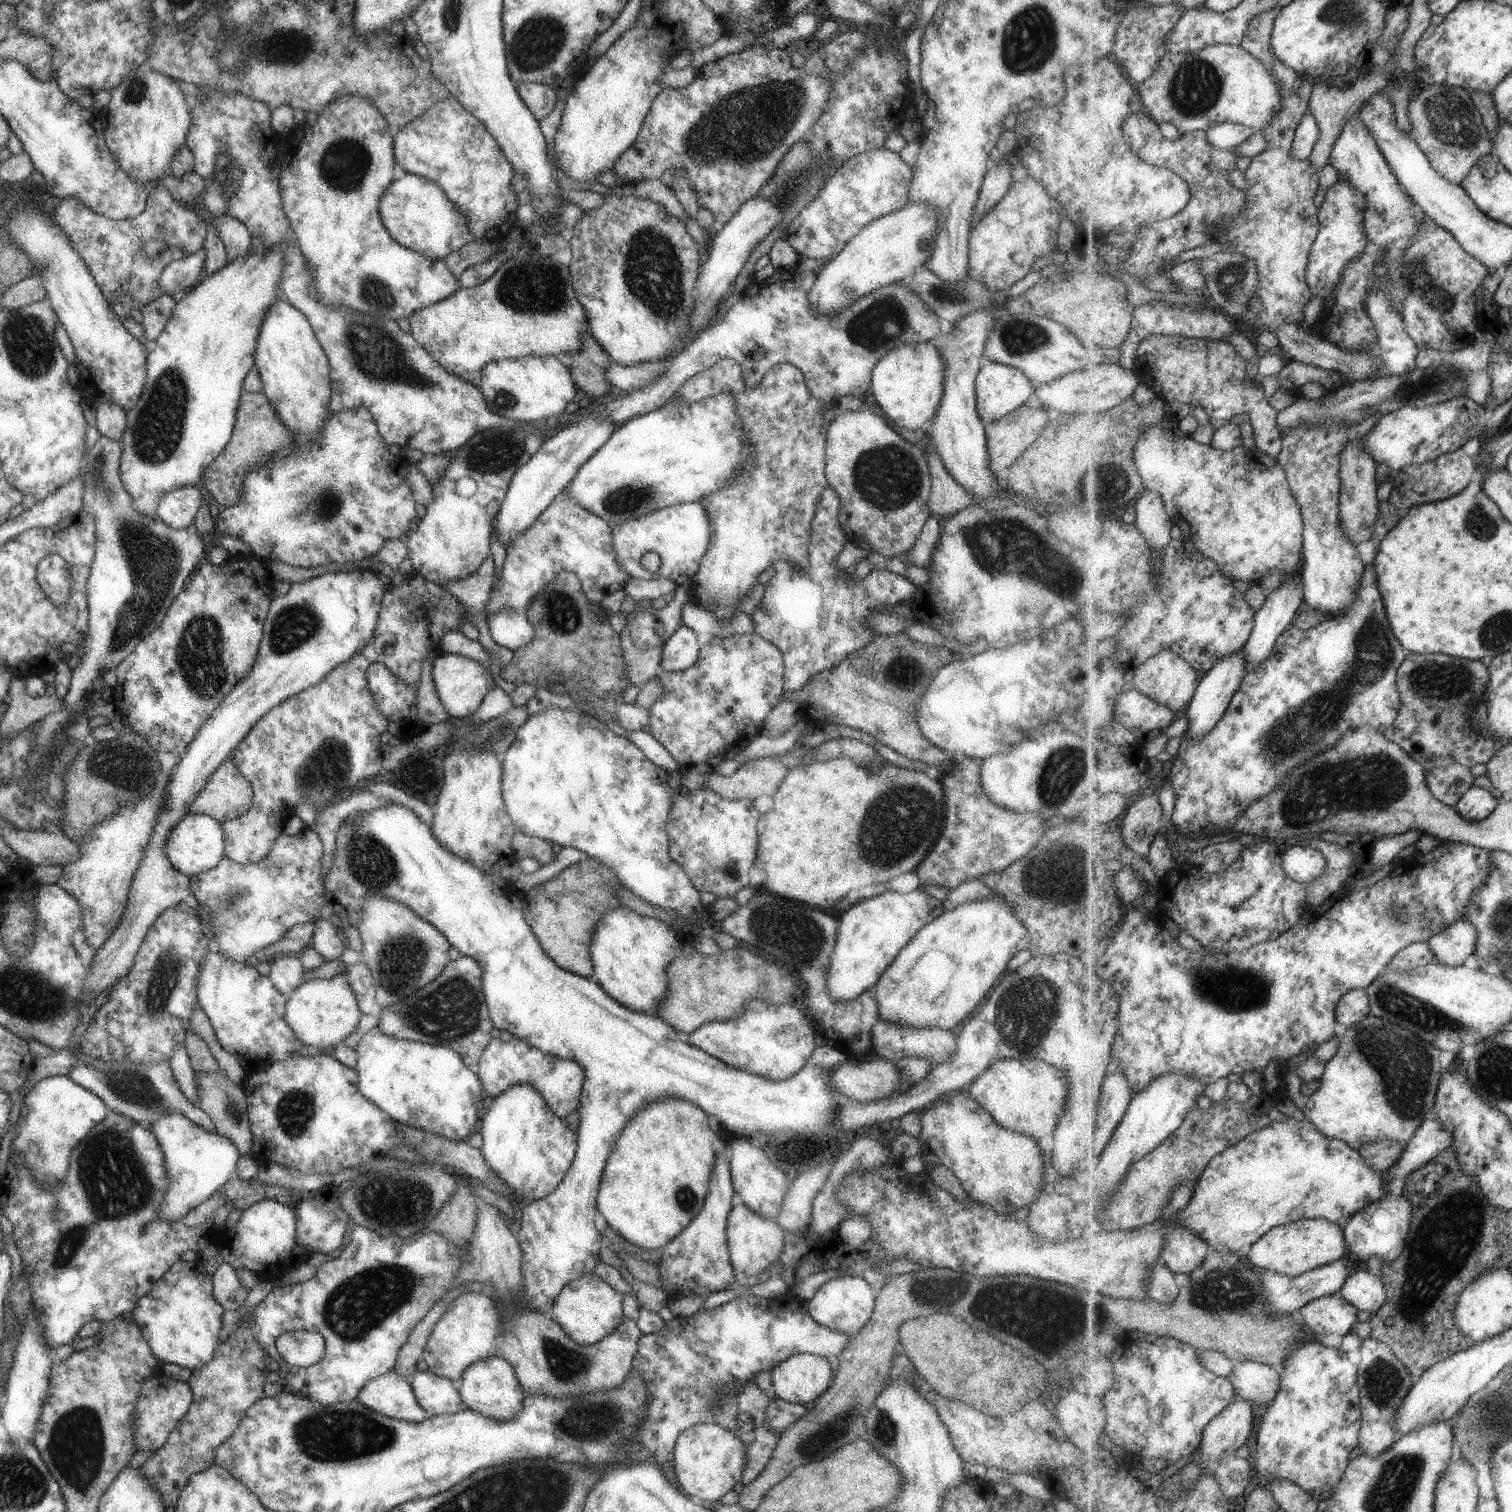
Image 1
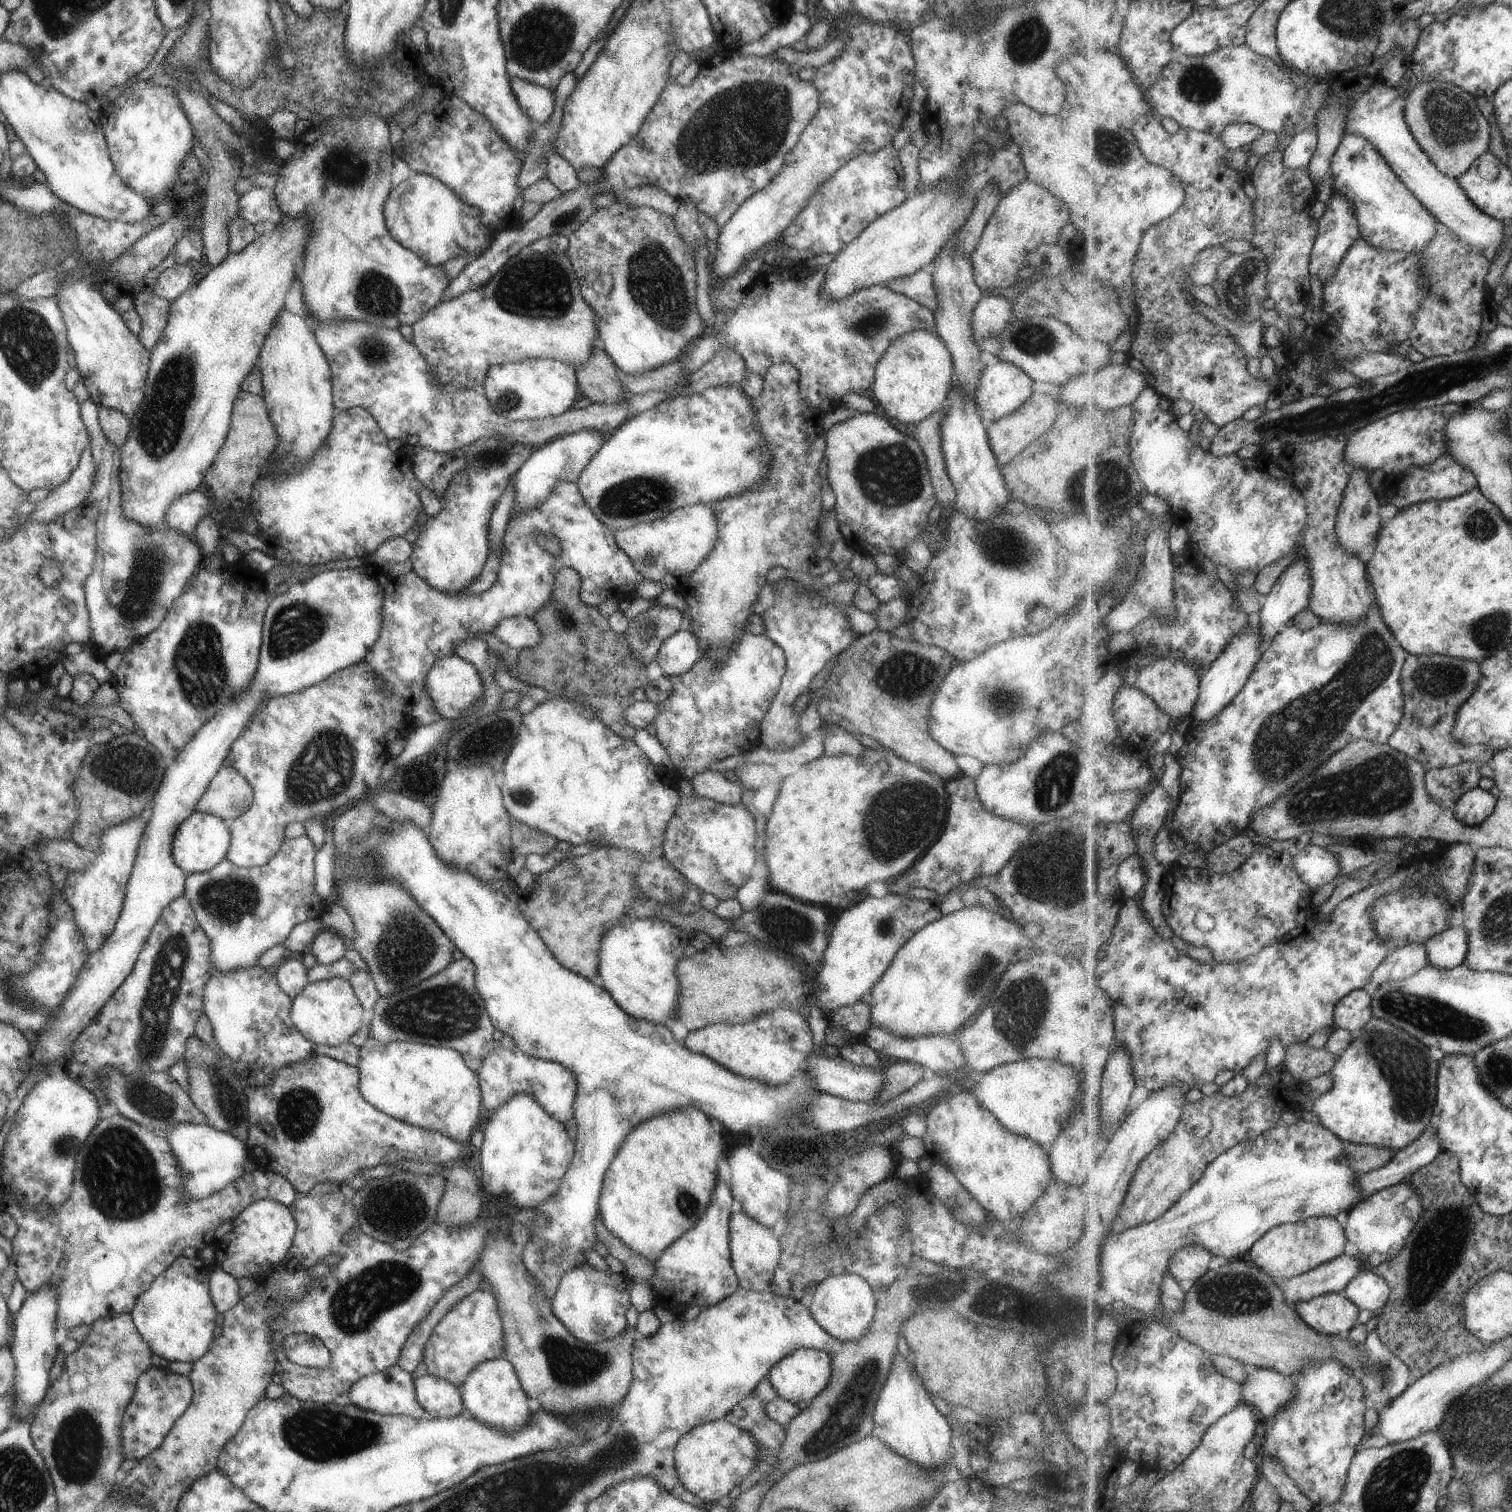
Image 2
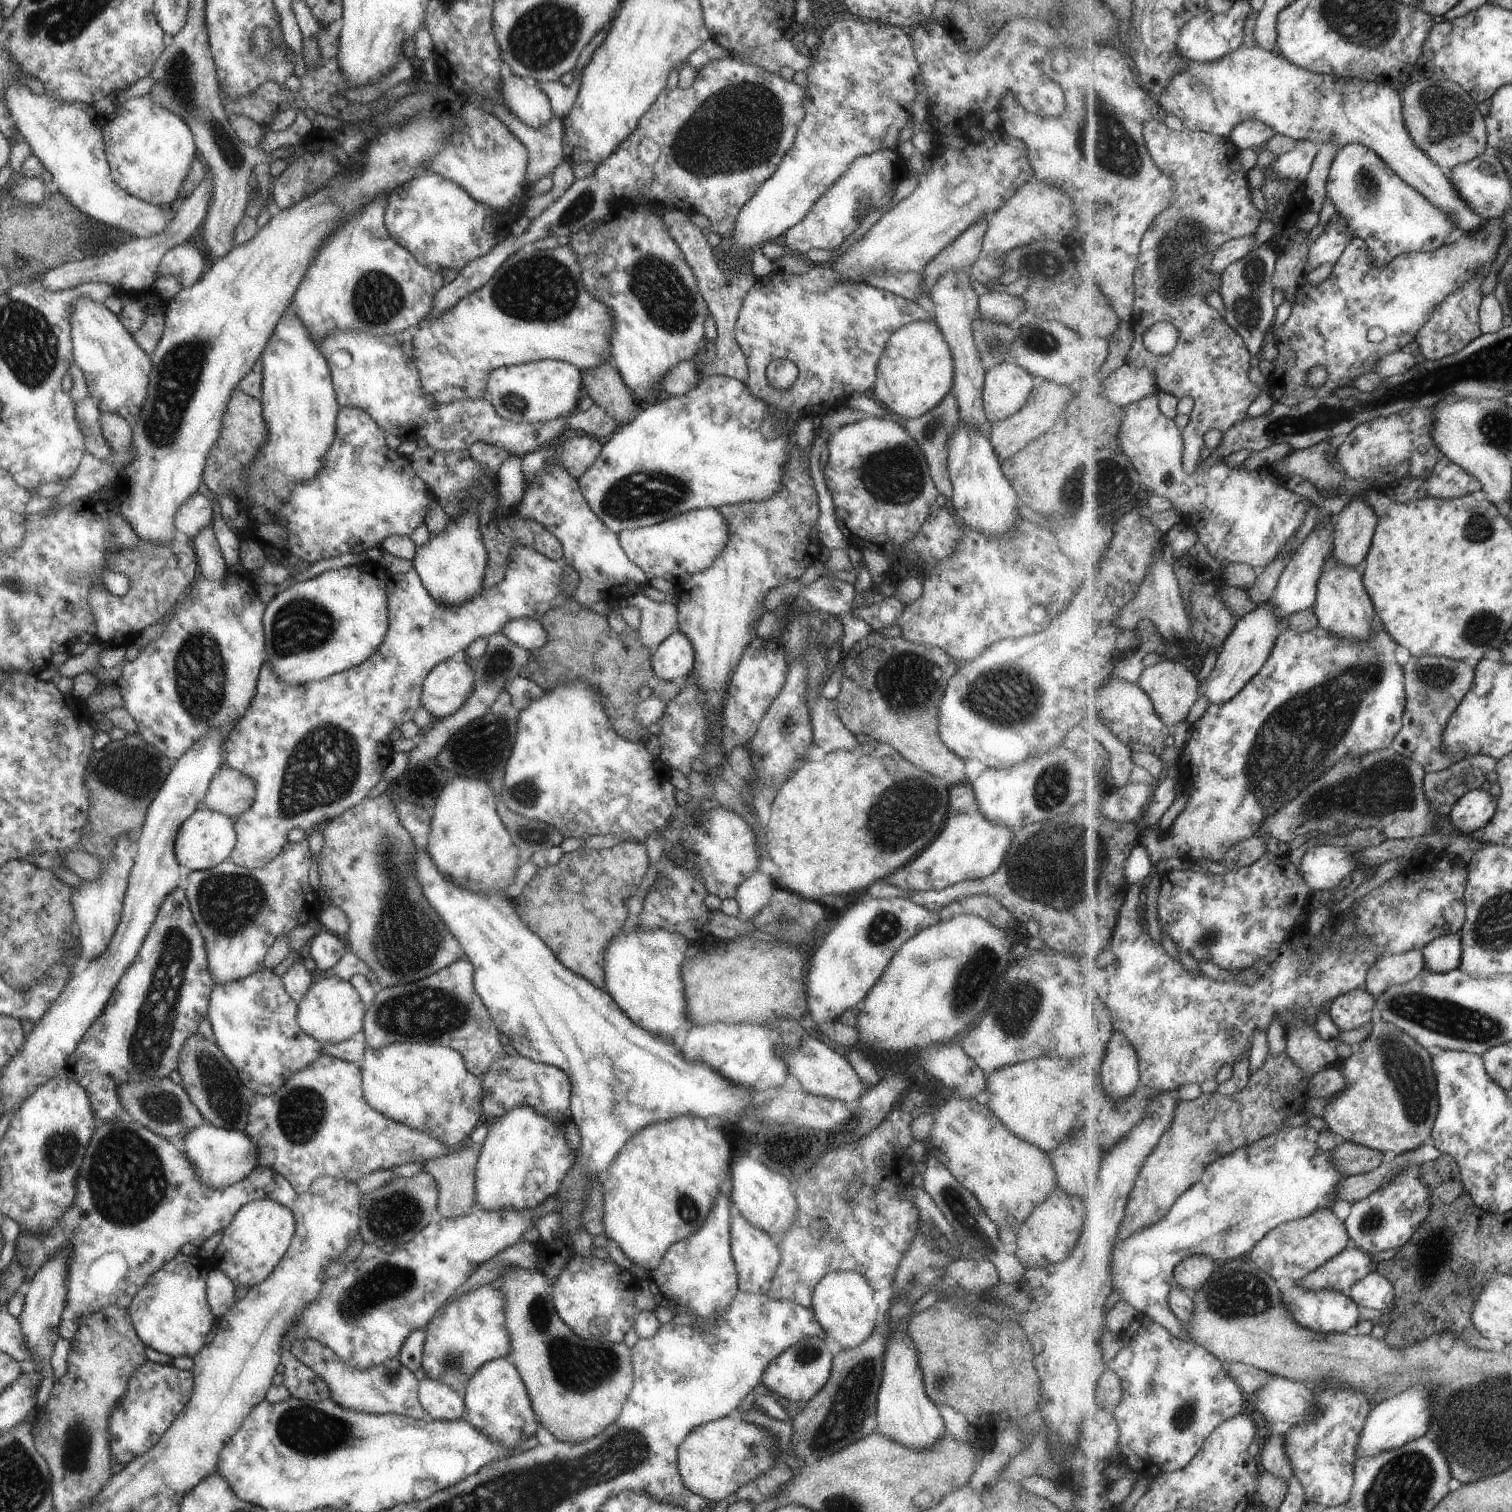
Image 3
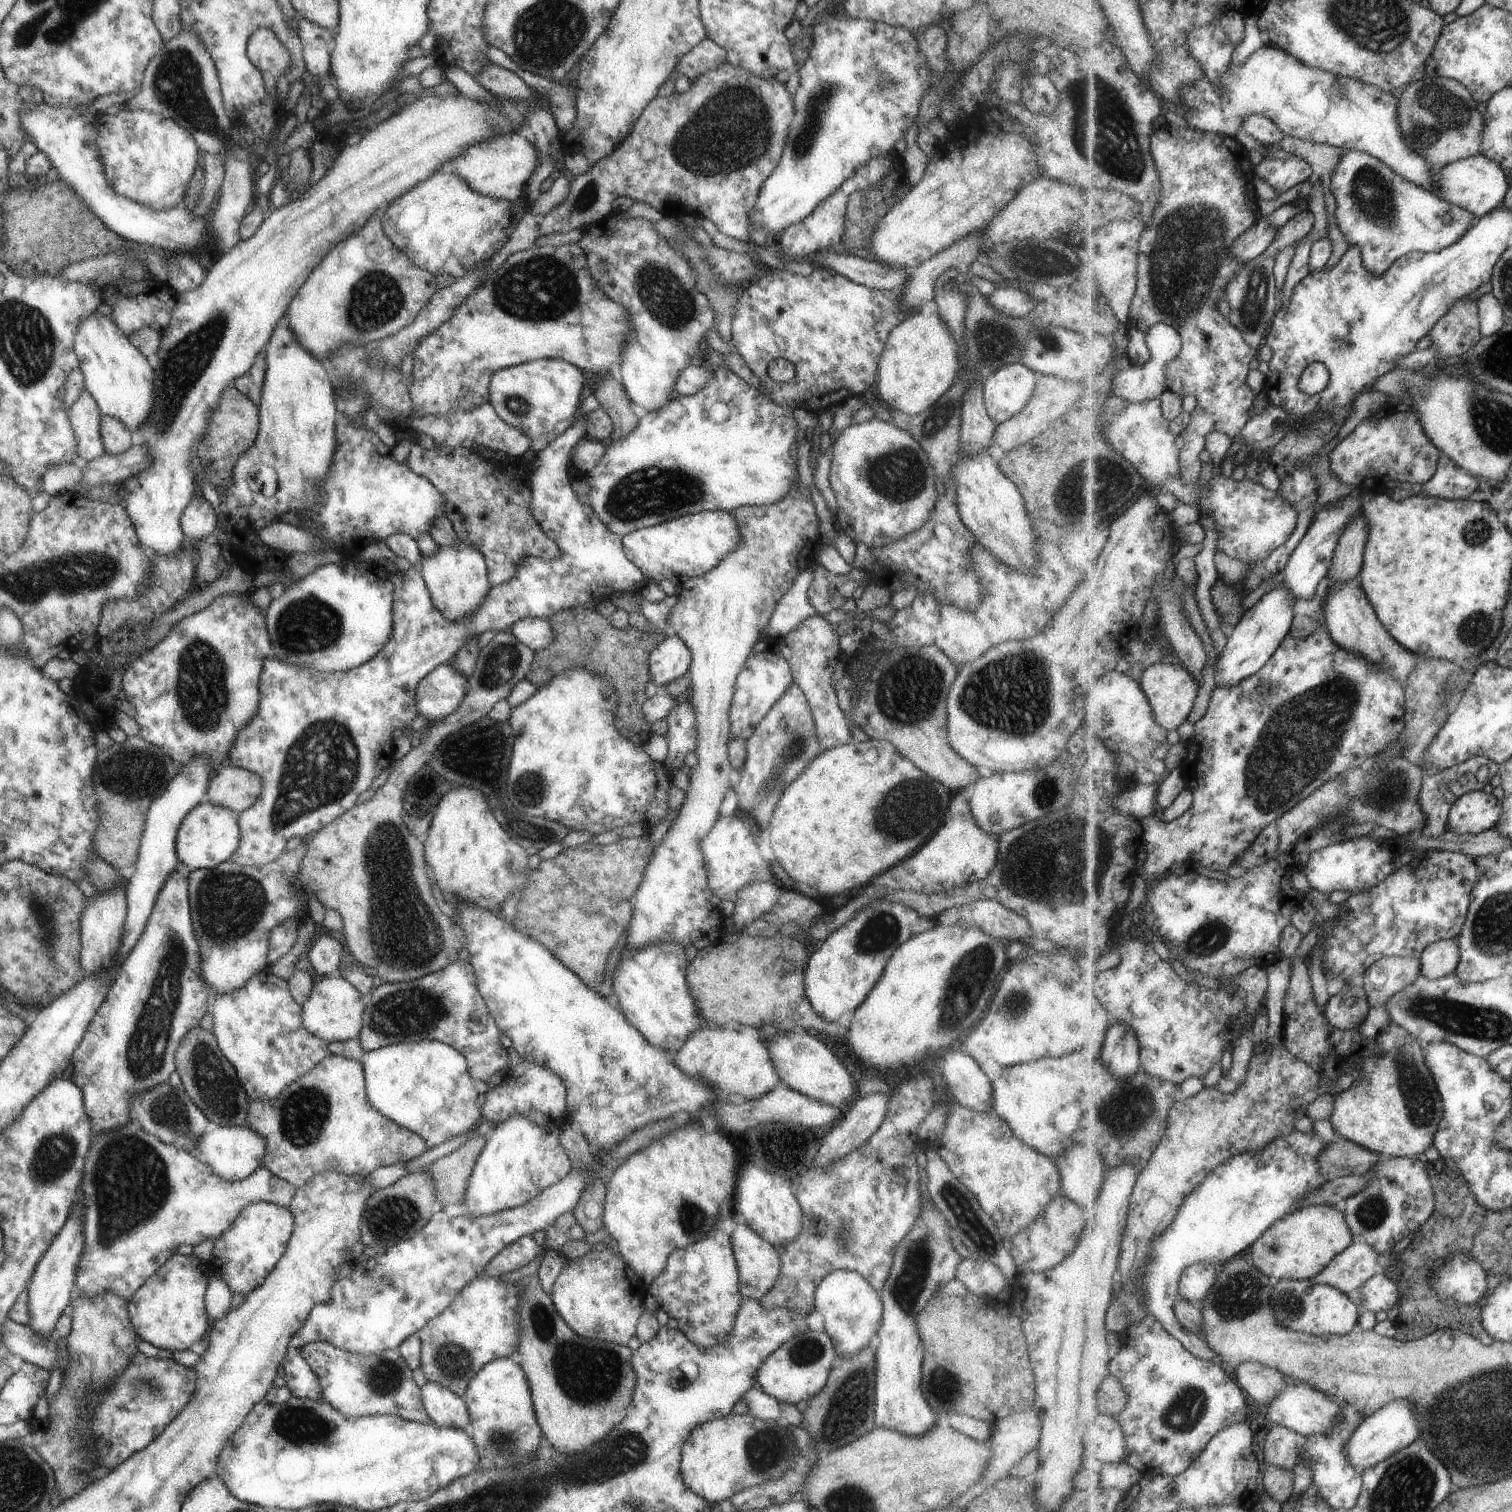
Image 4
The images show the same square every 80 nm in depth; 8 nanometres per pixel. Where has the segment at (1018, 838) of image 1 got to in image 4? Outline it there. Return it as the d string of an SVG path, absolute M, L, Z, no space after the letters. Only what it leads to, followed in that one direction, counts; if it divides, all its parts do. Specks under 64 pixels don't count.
M955 792L950 797L947 810L942 816L943 820L940 827L936 830L931 838L924 842L919 850L912 852L906 859L894 864L891 868L884 870L881 874L872 878L866 885L871 885L877 888L883 888L879 892L885 890L896 891L915 891L918 893L936 893L941 891L949 891L950 888L958 887L971 881L976 881L987 876L991 870L992 864L996 857L996 840L999 835L985 832L975 824L971 813L968 810L968 800L965 793Z

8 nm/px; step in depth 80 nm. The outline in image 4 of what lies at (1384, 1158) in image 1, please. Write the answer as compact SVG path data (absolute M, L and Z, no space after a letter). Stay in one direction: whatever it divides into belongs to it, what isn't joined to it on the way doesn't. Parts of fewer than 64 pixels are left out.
M1338 1137L1323 1149L1316 1161L1324 1178L1330 1181L1339 1177L1364 1176L1379 1162L1379 1155L1355 1141Z

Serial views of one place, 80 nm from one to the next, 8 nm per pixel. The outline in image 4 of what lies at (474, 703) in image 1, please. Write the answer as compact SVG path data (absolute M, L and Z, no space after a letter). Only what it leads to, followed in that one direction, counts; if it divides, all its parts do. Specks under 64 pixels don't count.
M443 663L433 670L429 671L419 682L414 686L414 705L416 711L424 716L428 723L441 720L448 714L451 714L463 698L466 680L453 667L447 663Z

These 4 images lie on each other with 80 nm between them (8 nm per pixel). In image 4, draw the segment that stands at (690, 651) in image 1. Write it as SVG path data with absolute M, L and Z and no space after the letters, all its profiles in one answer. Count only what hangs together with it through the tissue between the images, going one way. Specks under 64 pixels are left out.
M669 634L667 639L655 645L646 661L648 677L656 687L661 688L687 673L690 652L678 636Z

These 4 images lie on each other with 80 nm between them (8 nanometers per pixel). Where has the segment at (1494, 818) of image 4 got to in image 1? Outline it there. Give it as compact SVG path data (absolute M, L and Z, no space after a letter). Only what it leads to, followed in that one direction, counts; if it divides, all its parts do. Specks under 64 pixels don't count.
M1471 787L1454 806L1462 817L1470 821L1482 821L1493 814L1499 800L1489 790Z

